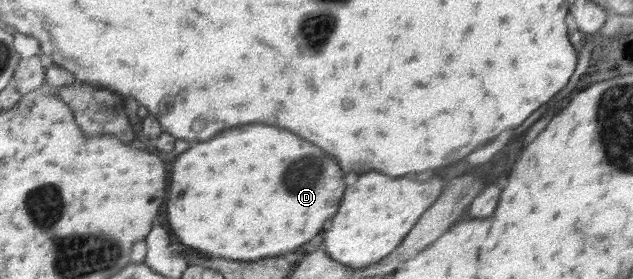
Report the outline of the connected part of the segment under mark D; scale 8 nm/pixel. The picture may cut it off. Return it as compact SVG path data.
M252 124L218 134L212 142L200 142L176 158L168 220L182 244L206 250L212 256L236 261L279 257L310 242L322 230L324 220L336 214L344 190L344 174L328 152L312 142L306 144L306 140L284 128Z

